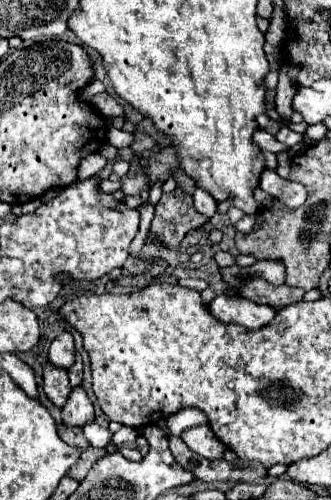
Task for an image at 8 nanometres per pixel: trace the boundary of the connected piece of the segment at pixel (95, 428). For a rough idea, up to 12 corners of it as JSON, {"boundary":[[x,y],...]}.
{"boundary":[[95,421],[83,425],[83,435],[93,447],[107,447],[109,429]]}

